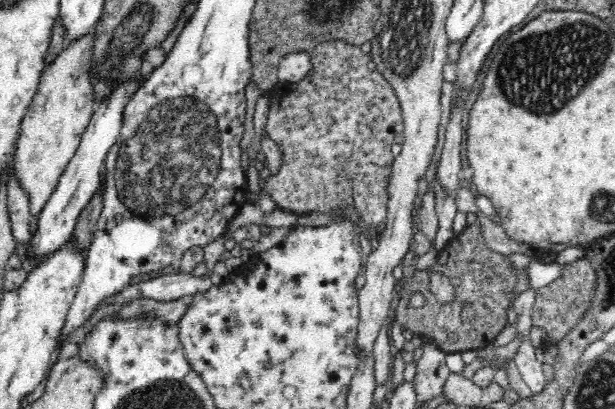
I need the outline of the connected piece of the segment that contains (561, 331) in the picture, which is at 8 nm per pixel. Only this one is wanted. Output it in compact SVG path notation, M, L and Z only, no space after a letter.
M579 258L574 262L560 266L559 277L549 285L535 290L535 303L532 307L532 325L541 327L547 333L547 345L556 345L582 320L582 317L590 311L597 296L598 274L594 266L586 258Z

